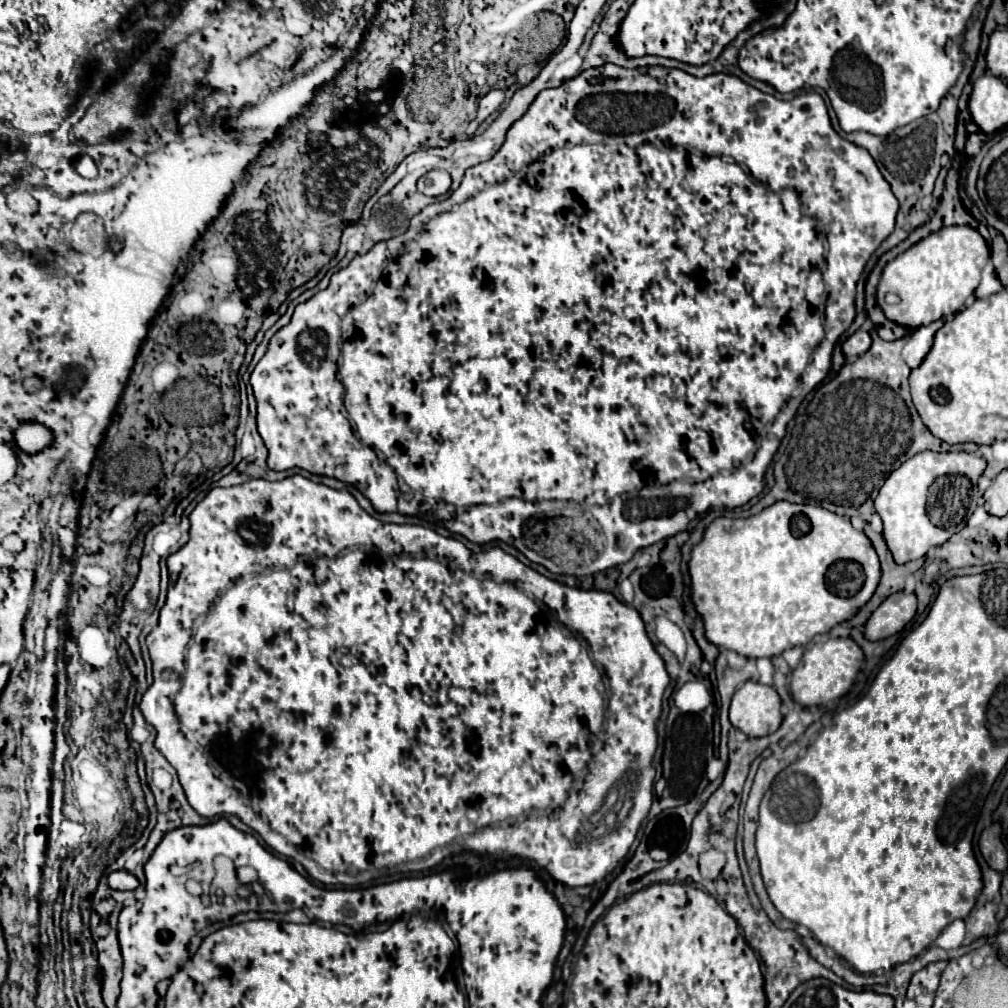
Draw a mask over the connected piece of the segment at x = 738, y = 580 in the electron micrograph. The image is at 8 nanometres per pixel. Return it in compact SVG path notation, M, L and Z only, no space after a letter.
M783 500L783 502L775 502L773 506L761 510L755 516L749 516L749 518L739 518L739 520L733 520L733 518L717 518L717 520L713 520L705 528L705 534L703 534L701 542L695 544L695 548L691 550L689 576L691 576L691 600L693 600L695 610L703 618L705 636L707 636L707 640L711 644L715 644L717 648L735 650L737 654L741 654L745 658L773 658L773 656L783 654L783 650L787 650L787 648L807 646L813 640L813 636L827 634L833 626L851 620L863 608L863 604L871 598L871 594L875 592L877 582L879 582L879 576L881 576L881 570L879 570L879 558L877 558L877 553L875 548L871 546L869 538L863 532L855 530L851 526L851 522L847 522L841 516L837 516L837 514L825 510L825 508L819 508L819 506L791 504L791 502L785 502Z

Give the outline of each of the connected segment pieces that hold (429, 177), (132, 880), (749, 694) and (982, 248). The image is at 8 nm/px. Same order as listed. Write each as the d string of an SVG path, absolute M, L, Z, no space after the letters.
M431 170L419 178L417 188L425 196L443 196L451 188L451 176L445 170Z
M117 870L109 874L109 888L113 890L135 890L139 886L137 878L133 874L129 874L127 870Z
M749 680L733 694L729 720L749 738L769 736L781 726L783 716L779 708L781 700L775 688Z
M949 226L919 240L907 252L891 260L877 284L877 304L883 314L905 328L921 328L949 316L965 304L981 280L981 270L989 260L983 236L969 226Z

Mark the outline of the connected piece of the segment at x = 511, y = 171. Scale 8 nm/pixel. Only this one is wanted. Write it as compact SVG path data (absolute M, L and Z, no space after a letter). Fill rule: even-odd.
M605 64L599 70L595 70L595 68L583 70L573 80L563 82L559 88L539 92L539 96L531 102L527 112L517 122L511 124L499 152L491 160L469 168L465 172L461 186L449 198L435 202L435 204L423 208L417 216L413 216L409 230L405 234L395 236L385 242L377 242L367 254L355 256L347 268L343 268L331 276L331 282L325 290L317 292L313 298L309 298L307 302L303 302L295 308L291 322L275 334L275 338L267 346L265 356L259 360L259 364L251 372L251 386L253 386L255 400L257 400L257 426L259 426L259 434L261 434L263 442L269 450L267 466L271 470L303 468L311 474L329 476L329 478L341 480L345 484L353 484L363 496L367 496L371 500L371 504L377 512L397 512L397 494L399 494L397 478L401 476L411 488L423 490L423 494L427 498L441 498L447 504L453 504L459 508L459 514L453 518L453 522L449 526L451 532L465 536L473 544L487 544L491 540L507 542L509 546L513 546L521 554L525 554L531 562L541 564L555 574L580 578L605 571L611 566L617 566L623 562L629 562L639 548L651 546L663 538L675 536L677 532L685 530L687 524L693 520L693 516L697 516L709 508L737 508L737 506L747 504L757 494L761 494L761 490L765 486L763 484L765 470L767 470L767 466L770 466L771 458L777 452L777 448L785 436L787 425L796 415L801 400L806 397L807 392L813 391L820 385L825 376L829 374L833 346L839 340L839 336L851 326L851 322L855 318L855 284L857 284L867 260L871 258L871 254L893 232L897 210L899 210L899 202L895 200L895 194L891 192L891 184L887 184L887 180L883 180L883 174L879 172L873 156L865 148L841 138L833 130L825 100L817 92L807 92L807 94L795 96L793 100L777 100L775 96L765 94L757 88L745 84L741 78L729 76L729 74L711 74L705 78L695 78L677 68L647 66L647 68L627 70L627 68L621 68L615 64ZM691 140L699 140L701 148L697 150L695 142L691 144ZM725 156L733 158L731 162L737 162L741 166L745 164L747 172L751 172L751 174L747 174L739 166L729 166ZM825 238L829 244L827 260L823 260ZM825 284L829 288L829 296L825 302L825 312L821 312L821 294L823 294ZM335 328L341 328L341 340L343 340L341 346L335 342ZM543 500L575 500L579 504L565 506L565 508L549 508L549 506L545 506ZM539 538L545 542L547 540L551 542L551 538L553 538L553 542L559 542L560 565L549 558L551 544L543 546Z

